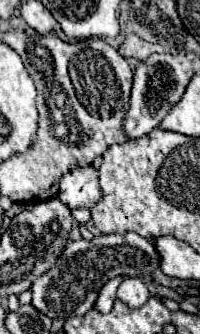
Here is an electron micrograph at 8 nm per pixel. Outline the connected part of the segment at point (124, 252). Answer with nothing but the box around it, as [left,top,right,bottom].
[30,232,158,318]

